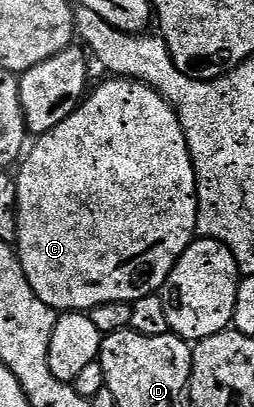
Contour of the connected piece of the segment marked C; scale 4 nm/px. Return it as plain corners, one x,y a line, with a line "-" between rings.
114,77
113,79
106,80
110,81
96,86
95,89
93,86
87,92
82,104
78,106
75,113
68,115
68,119
64,119
64,123
56,123
56,127
52,127
52,131
41,134
35,140
38,142
35,145
33,142
29,146
28,152
21,158
20,164
16,169
16,180
18,182
18,190
16,191
16,199
18,200
18,240
16,242
16,252
18,254
18,262
22,265
22,273
28,279
32,291
36,291
38,298
44,303
48,303
48,307
52,307
55,311
89,311
104,303
120,303
121,301
133,303
136,299
144,299
148,295
158,293
168,279
172,267
180,259
180,255
184,255
184,251
188,248
190,242
195,240
198,231
198,184
196,183
196,171
192,167
188,143
184,139
184,131
178,122
177,113
174,112
172,106
155,89
148,87
142,81
132,81
129,77

